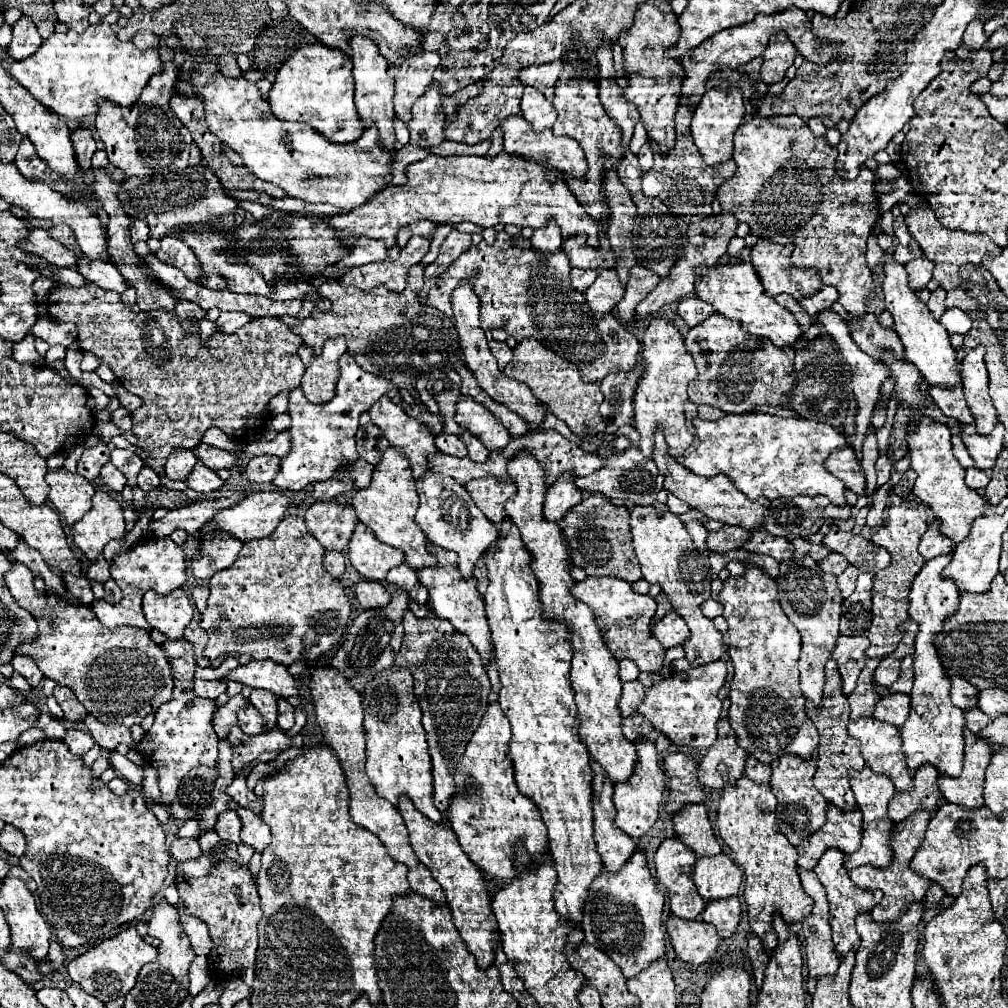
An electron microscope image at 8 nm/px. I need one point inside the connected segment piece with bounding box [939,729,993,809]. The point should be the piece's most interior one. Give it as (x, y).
(967, 789)

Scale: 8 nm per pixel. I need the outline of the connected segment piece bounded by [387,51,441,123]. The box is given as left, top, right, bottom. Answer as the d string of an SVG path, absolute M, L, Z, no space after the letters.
M417 51L401 57L401 65L391 65L387 69L387 73L395 79L395 113L405 123L411 119L413 103L433 81L433 71L439 61L439 53L435 51Z

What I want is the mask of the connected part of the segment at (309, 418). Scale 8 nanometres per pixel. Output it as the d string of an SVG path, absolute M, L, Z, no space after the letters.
M351 353L341 355L339 359L341 377L337 381L335 397L329 403L315 405L305 399L301 389L293 389L289 393L289 415L291 415L291 451L281 459L281 469L277 477L273 479L273 485L277 489L289 489L299 491L309 483L331 479L335 469L341 463L353 463L357 461L355 451L355 433L359 429L359 415L363 411L369 411L371 405L387 395L389 381L383 377L371 375L363 371Z

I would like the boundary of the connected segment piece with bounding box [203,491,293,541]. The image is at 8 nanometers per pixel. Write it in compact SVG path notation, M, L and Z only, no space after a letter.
M259 491L259 493L253 493L249 497L245 497L241 503L237 503L235 507L229 507L229 509L223 509L219 511L205 527L203 531L209 533L213 529L223 529L227 533L231 533L233 537L241 539L241 541L249 541L249 539L263 539L267 537L269 533L273 533L273 529L279 525L279 521L289 513L291 509L291 495L283 493L283 491Z

